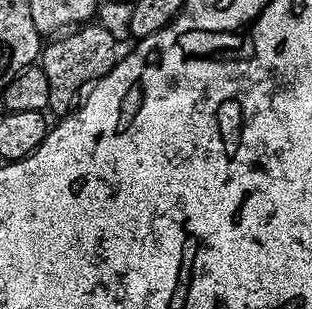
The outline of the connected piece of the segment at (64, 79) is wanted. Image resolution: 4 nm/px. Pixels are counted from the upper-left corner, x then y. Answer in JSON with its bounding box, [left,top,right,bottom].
[40,23,120,115]

